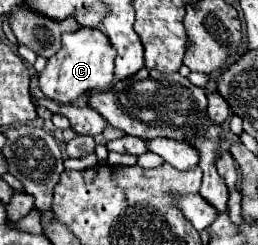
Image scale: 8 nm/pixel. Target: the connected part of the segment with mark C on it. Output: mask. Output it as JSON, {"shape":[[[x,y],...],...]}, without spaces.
{"shape":[[[81,27],[75,33],[65,33],[63,47],[49,59],[45,71],[39,73],[39,89],[45,97],[61,105],[69,105],[77,101],[81,95],[105,91],[113,83],[115,55],[117,53],[109,45],[109,39],[99,29]]]}

